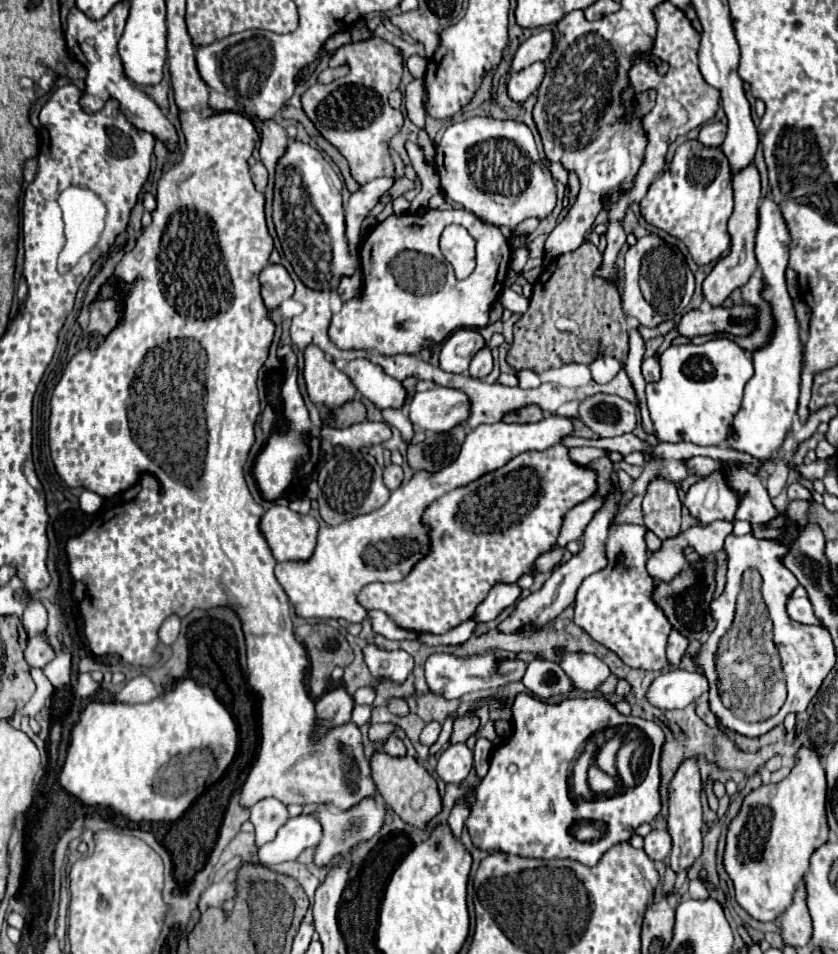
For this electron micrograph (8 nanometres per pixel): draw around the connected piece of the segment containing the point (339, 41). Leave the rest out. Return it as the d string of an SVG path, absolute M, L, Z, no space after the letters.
M341 31L332 36L325 44L325 54L332 55L341 46L348 44L352 41L349 31Z

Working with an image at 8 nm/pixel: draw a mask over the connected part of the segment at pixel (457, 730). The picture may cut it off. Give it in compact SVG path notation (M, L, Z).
M467 716L467 718L457 718L455 720L455 726L453 726L453 734L451 734L451 744L457 744L457 742L465 742L469 736L473 736L479 728L479 718L473 718L473 716Z

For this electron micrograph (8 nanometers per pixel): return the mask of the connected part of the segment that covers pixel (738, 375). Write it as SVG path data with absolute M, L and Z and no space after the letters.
M715 338L701 346L671 346L661 354L661 378L647 384L647 408L655 434L663 442L693 442L723 446L729 424L741 408L743 388L753 376L753 362L729 338Z

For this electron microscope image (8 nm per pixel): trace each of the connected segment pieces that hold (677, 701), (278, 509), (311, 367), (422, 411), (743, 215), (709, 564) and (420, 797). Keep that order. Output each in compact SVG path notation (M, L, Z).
M677 668L657 676L651 682L647 690L647 700L661 710L677 710L689 706L707 690L709 684L703 674Z
M271 506L261 518L261 532L277 562L303 562L313 556L319 524L287 506Z
M309 344L303 356L303 378L313 404L325 404L329 408L335 408L353 400L357 392L353 382L317 346Z
M435 386L433 390L417 392L409 404L409 420L415 430L431 430L431 432L447 432L449 428L465 422L469 416L469 398L463 392L453 388Z
M751 162L743 170L733 174L733 200L735 208L729 218L729 234L731 234L731 252L727 258L721 258L713 272L703 280L703 300L709 302L711 306L721 306L729 294L751 278L751 274L757 270L757 258L755 258L755 234L759 226L759 198L761 198L761 178L757 166Z
M699 560L697 564L693 564L693 568L689 568L691 576L693 576L693 586L685 584L685 578L675 578L673 582L665 584L655 580L655 594L653 600L657 600L657 606L665 612L665 616L669 618L669 622L687 638L687 640L697 640L697 642L705 642L709 632L713 630L713 618L709 612L709 604L713 600L713 592L715 592L715 562L713 560Z
M379 752L371 760L371 776L377 792L387 802L387 806L391 806L409 826L425 830L427 824L441 812L441 794L437 790L437 782L415 758L403 756L401 760L397 760L385 756L385 752Z

